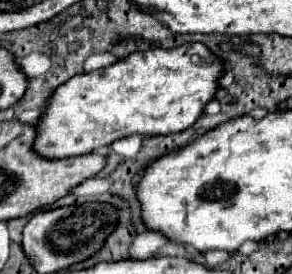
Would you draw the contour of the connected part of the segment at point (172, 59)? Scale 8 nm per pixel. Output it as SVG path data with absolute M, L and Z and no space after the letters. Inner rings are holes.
M183 44L173 50L149 48L145 52L133 52L107 68L89 74L77 74L65 84L57 86L53 96L49 96L41 120L35 124L37 136L33 140L33 150L47 160L59 160L65 156L89 154L131 134L165 136L187 130L203 114L203 106L215 98L221 72L223 64L217 56L211 54L209 48L203 44Z

